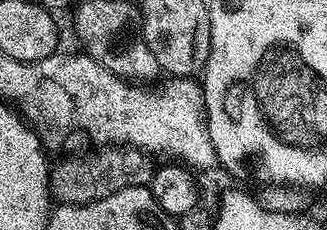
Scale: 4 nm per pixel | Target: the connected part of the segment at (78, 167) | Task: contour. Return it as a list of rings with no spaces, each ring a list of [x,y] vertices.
[[[102,146],[98,152],[87,151],[85,154],[75,155],[73,158],[59,159],[58,165],[50,168],[50,194],[58,204],[87,204],[100,198],[108,198],[125,188],[140,188],[149,185],[154,176],[155,161],[140,148],[127,147],[123,150],[118,146]]]

